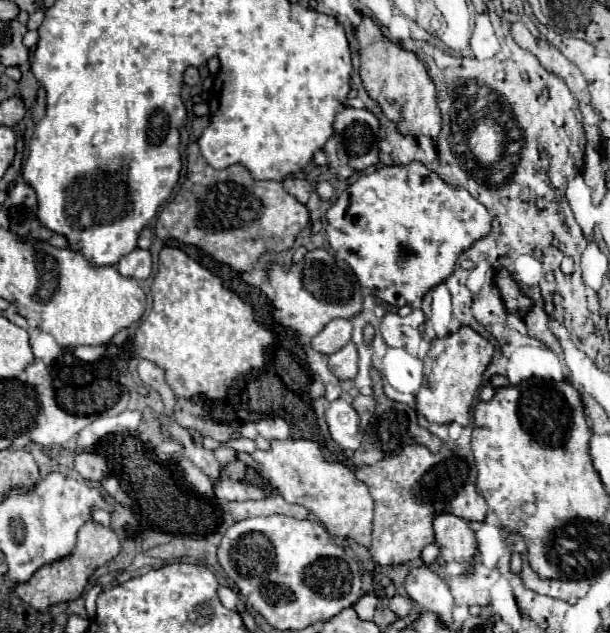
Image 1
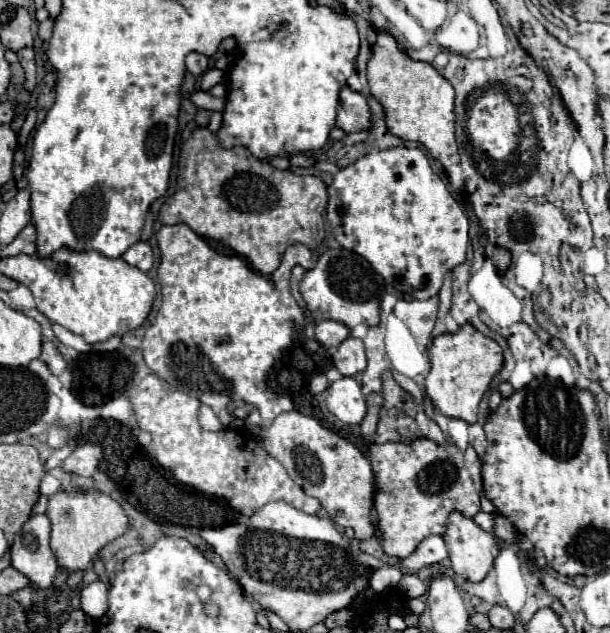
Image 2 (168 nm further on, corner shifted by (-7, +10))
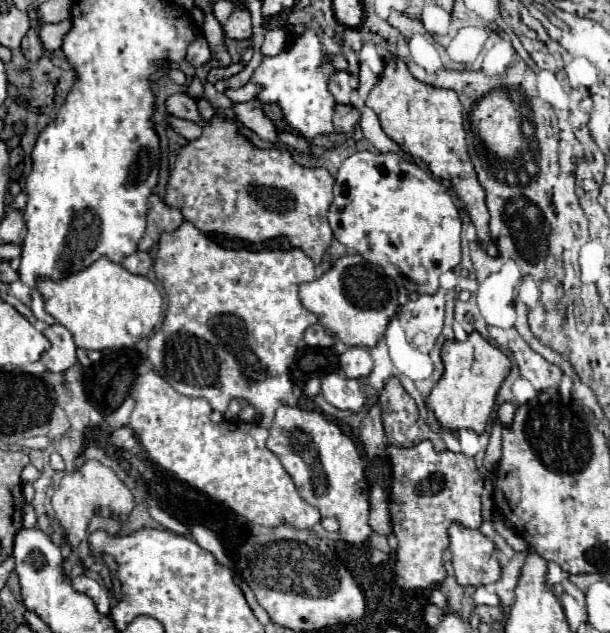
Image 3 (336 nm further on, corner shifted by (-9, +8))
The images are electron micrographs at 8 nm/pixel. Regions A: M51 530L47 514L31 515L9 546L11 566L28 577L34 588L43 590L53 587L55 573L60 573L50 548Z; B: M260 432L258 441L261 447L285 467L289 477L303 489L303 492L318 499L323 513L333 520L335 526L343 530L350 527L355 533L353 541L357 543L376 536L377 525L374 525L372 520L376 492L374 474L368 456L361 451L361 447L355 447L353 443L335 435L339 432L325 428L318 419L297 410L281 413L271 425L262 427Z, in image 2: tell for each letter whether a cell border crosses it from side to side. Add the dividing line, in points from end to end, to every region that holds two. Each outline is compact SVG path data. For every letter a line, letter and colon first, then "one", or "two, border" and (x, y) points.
A: one
B: one

